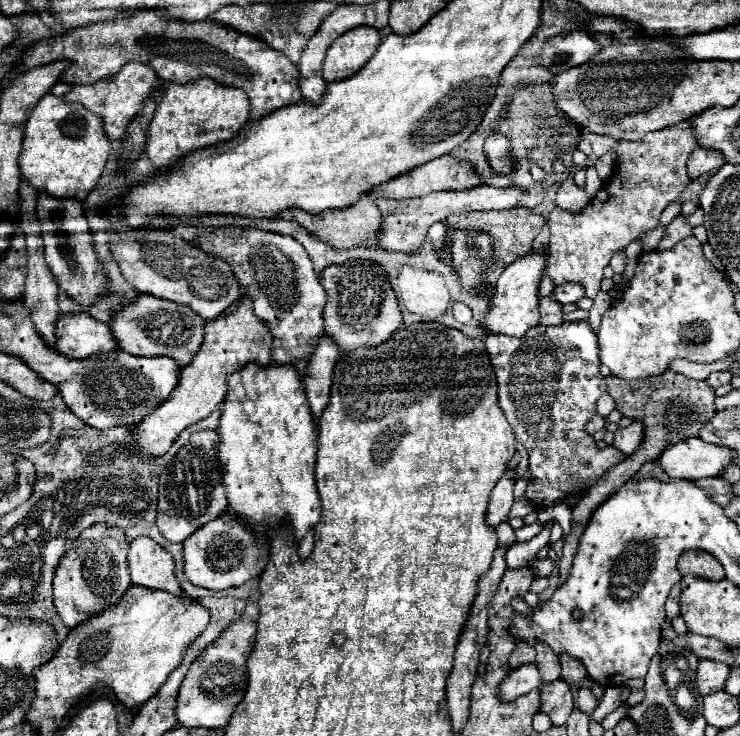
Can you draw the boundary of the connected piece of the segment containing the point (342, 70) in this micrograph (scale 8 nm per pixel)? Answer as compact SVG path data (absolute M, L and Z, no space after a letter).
M356 26L328 48L324 60L324 80L338 82L352 78L374 54L380 44L380 34L372 26Z

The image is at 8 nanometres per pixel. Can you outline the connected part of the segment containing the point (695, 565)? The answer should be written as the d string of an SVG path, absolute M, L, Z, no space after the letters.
M702 550L684 552L682 558L678 560L678 570L680 570L682 576L692 574L692 576L712 580L712 582L724 580L724 570L722 570L720 562L714 560L708 552L702 552Z

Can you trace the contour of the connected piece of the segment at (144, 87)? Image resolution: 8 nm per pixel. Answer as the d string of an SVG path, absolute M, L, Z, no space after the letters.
M128 62L116 72L112 78L102 78L88 86L72 86L68 94L64 94L66 102L80 102L86 110L98 114L104 120L104 132L110 140L120 140L124 136L126 124L142 110L144 100L152 94L154 88L160 86L160 78L148 64Z

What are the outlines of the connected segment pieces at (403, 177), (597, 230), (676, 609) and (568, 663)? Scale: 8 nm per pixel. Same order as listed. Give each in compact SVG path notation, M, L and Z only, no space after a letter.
M440 156L440 158L434 158L406 174L400 174L396 176L394 180L388 180L386 184L378 184L378 188L372 188L368 192L368 196L372 200L376 198L420 198L420 196L426 196L430 192L438 192L438 190L462 190L462 188L470 188L474 184L480 184L478 176L474 176L474 168L470 168L468 164L462 164L460 160L452 158L452 156Z
M690 120L650 132L638 142L620 140L614 148L616 166L614 174L604 182L600 192L580 212L568 212L556 206L550 216L550 242L546 274L560 284L578 282L588 290L594 300L600 292L602 270L610 258L622 252L632 240L638 240L648 230L660 226L660 214L670 202L678 202L690 182L686 160L698 148Z
M676 584L670 590L670 596L666 600L666 616L668 616L668 620L672 620L672 618L676 618L680 614L680 594L682 594L682 586Z
M560 654L560 664L562 664L562 676L564 680L572 680L576 686L580 686L582 678L586 676L586 668L578 658L572 658L568 654Z

